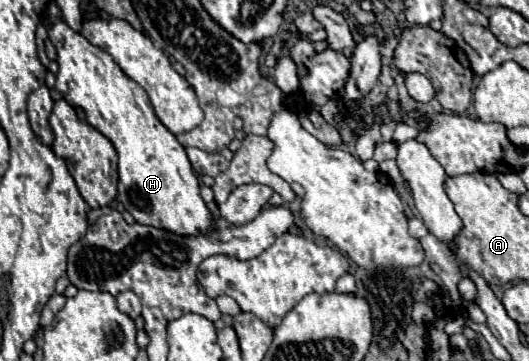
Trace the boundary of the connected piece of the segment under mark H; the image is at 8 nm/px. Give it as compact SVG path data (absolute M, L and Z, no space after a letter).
M65 21L53 23L49 39L57 47L59 63L55 89L67 103L81 107L87 123L113 143L119 155L119 201L135 221L175 235L205 235L205 231L213 231L213 213L201 199L199 179L185 147L157 119L143 87L129 79L109 53L91 45Z

